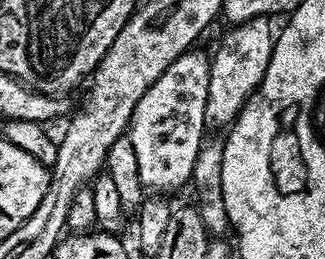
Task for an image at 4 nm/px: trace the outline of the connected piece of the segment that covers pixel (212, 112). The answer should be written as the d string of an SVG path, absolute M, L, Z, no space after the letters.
M255 16L241 24L232 24L229 32L221 38L216 53L211 53L210 90L206 94L204 115L205 125L209 129L227 129L259 88L272 57L274 28L272 32L271 23L273 21L267 16Z

